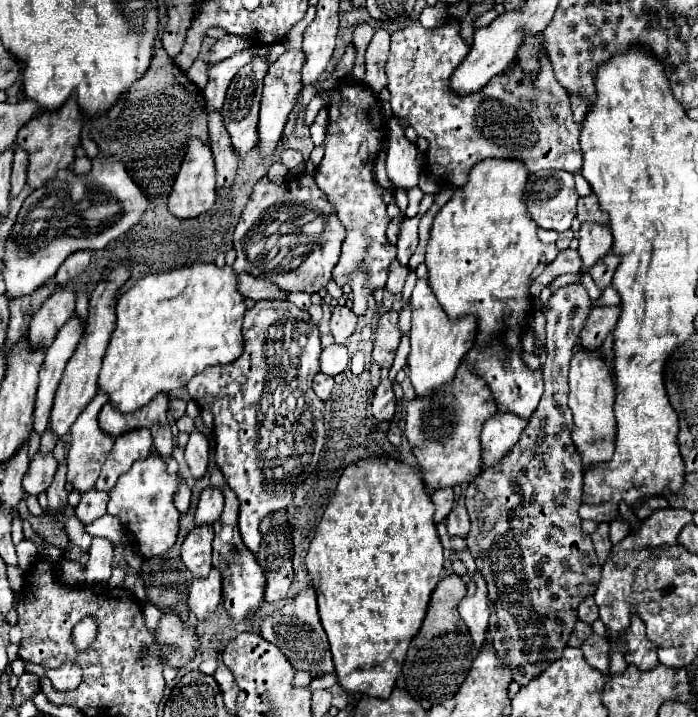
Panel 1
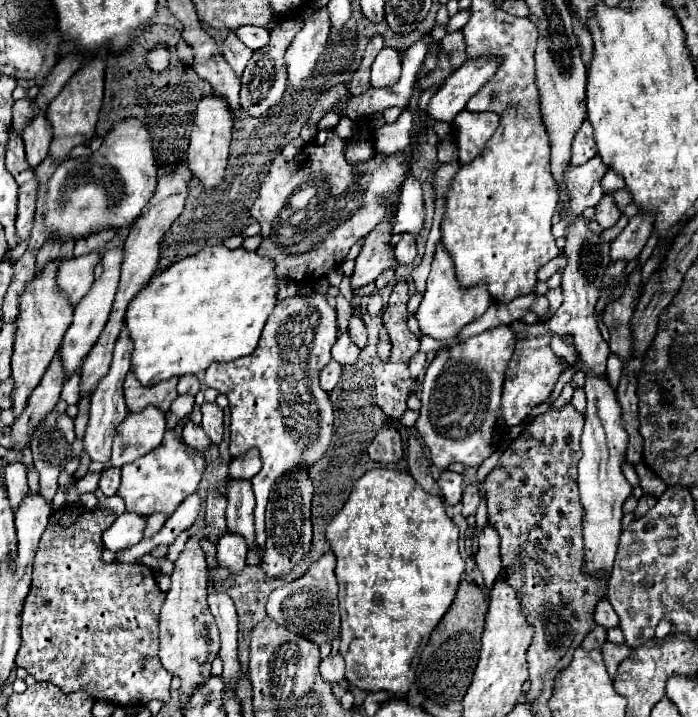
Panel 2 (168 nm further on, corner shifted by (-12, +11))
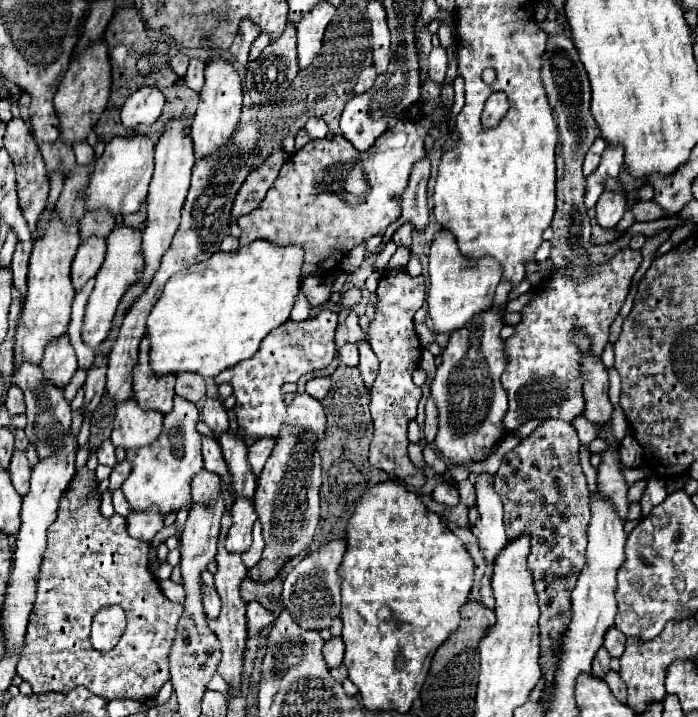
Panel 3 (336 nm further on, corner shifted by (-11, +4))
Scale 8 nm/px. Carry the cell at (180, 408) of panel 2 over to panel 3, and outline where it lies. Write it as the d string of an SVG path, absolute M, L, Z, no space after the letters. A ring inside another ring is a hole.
M175 395L175 407L165 415L163 435L155 447L143 447L143 451L127 451L127 461L131 463L131 473L123 483L121 491L131 507L131 511L147 511L157 507L161 515L177 513L181 507L189 507L191 501L191 481L203 469L201 457L201 435L195 429L199 419L199 409L195 403Z

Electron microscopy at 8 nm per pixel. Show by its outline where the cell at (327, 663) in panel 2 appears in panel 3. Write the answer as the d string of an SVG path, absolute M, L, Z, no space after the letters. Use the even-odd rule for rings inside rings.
M331 637L323 647L323 657L325 657L327 667L337 669L343 663L343 653L345 653L345 647L343 647L341 637Z

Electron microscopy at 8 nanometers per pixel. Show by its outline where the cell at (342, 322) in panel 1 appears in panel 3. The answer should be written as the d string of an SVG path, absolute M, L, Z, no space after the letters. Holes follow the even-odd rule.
M367 341L359 343L359 371L361 371L361 377L367 385L367 389L369 389L373 383L375 371L377 371L377 359L375 359L375 353L371 351L371 345Z

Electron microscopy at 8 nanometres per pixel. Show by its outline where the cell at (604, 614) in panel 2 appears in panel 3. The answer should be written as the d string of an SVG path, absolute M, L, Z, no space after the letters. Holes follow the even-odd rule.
M611 627L607 633L605 633L605 649L609 651L609 655L611 657L619 657L621 653L623 653L623 647L625 647L625 635L619 631L619 629L615 629L615 627Z

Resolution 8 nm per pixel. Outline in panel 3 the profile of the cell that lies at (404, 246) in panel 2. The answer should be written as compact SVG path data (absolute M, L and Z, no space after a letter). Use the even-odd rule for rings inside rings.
M403 223L395 233L393 233L393 239L397 239L397 245L403 245L403 247L411 247L411 231L413 227L409 223Z

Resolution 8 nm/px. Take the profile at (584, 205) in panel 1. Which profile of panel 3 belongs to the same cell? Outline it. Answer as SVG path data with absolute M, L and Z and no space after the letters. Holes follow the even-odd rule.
M635 201L631 205L631 213L635 215L635 221L653 221L653 219L665 217L661 207L653 201Z

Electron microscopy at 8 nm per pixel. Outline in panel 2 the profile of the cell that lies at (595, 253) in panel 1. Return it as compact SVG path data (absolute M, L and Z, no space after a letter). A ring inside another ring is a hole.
M604 194L602 200L596 206L596 222L602 228L610 228L610 226L614 226L618 222L620 214L622 212L616 208L616 202L612 200L612 194Z

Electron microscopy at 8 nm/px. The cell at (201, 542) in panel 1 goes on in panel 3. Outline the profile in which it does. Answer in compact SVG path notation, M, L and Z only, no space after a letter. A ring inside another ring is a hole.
M207 469L201 471L201 475L195 475L191 483L191 493L193 493L193 503L211 503L219 497L221 493L221 477L217 473L209 473Z

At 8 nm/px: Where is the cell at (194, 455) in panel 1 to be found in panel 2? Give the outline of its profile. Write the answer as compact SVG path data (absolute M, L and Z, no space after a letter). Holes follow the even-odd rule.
M204 402L202 404L202 412L204 412L202 428L210 436L212 444L218 444L222 440L222 432L224 432L224 420L222 420L224 414L222 414L222 408L216 402Z

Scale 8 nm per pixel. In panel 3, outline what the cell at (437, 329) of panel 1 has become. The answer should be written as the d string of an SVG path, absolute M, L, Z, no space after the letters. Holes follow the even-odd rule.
M439 231L429 251L429 321L435 333L453 333L469 323L475 315L489 311L495 287L501 281L501 267L493 259L469 263L457 249L455 237L449 231Z

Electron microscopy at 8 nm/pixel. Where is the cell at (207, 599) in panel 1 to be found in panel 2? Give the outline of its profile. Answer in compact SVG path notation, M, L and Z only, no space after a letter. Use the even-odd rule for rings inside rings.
M224 532L224 536L218 540L218 552L216 558L222 568L228 568L232 574L240 572L246 566L246 554L248 554L248 544L240 540L234 532Z

